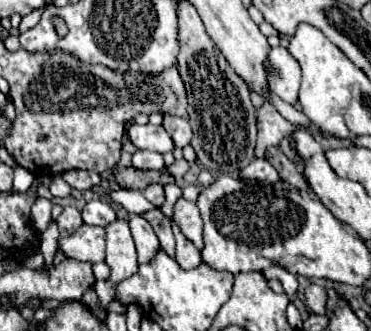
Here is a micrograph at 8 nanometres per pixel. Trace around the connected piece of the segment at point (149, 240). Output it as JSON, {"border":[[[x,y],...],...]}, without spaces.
{"border":[[[129,213],[127,217],[135,247],[137,247],[137,255],[139,255],[139,263],[147,263],[151,261],[151,257],[155,255],[155,251],[159,249],[159,239],[151,227],[151,223],[139,215],[139,213]]]}

